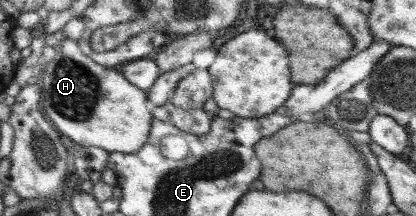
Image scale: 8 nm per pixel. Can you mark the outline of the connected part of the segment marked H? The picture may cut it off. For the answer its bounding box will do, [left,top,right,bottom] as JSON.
[40,39,154,153]

